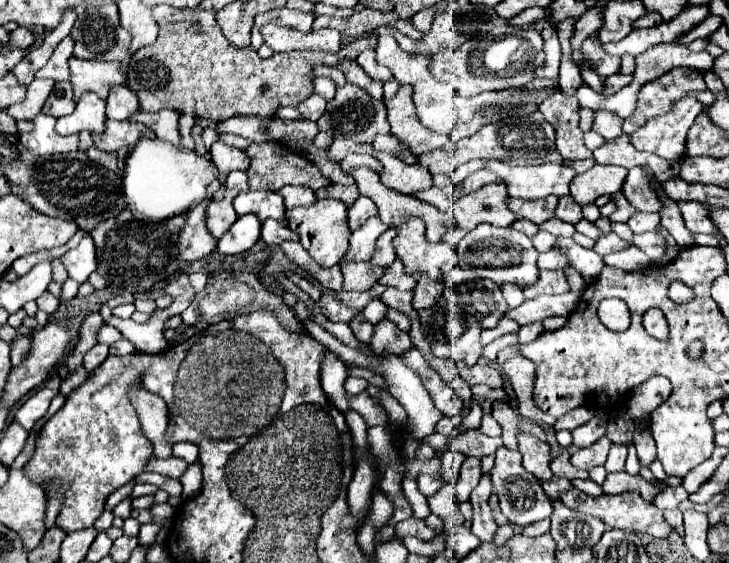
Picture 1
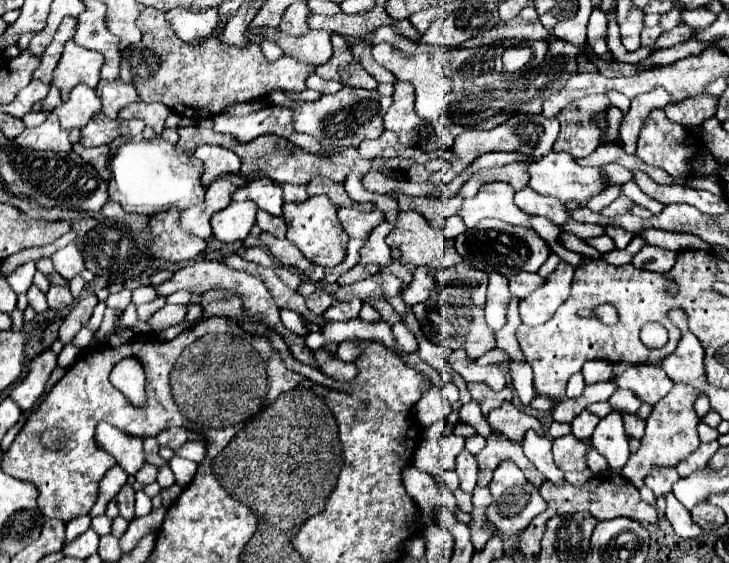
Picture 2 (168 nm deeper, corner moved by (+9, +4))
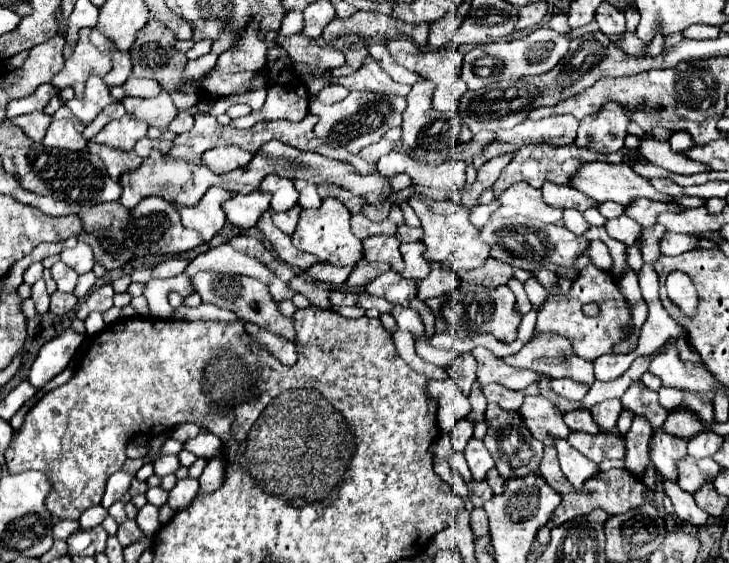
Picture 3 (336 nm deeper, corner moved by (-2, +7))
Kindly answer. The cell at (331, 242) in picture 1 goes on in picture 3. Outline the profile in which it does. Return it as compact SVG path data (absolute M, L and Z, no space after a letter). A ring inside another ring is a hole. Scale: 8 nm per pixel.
M327 197L327 199L323 199L321 207L317 207L317 209L303 209L301 211L297 229L291 235L291 239L293 239L293 243L295 243L295 247L299 251L313 253L323 263L357 265L363 259L363 245L353 235L351 227L349 227L349 217L351 217L351 213L347 211L347 207L343 207L343 203L339 199Z

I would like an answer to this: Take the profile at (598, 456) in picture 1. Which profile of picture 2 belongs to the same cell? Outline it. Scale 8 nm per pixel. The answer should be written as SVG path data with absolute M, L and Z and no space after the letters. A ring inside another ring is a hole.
M592 448L590 454L586 456L586 462L588 462L588 470L592 474L600 474L600 472L606 472L608 470L608 464L604 462L604 458L600 458L600 454L596 454L596 450Z

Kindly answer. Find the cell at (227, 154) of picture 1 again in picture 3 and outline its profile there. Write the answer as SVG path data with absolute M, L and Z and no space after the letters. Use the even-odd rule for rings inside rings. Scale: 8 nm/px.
M229 145L229 147L215 147L203 153L203 163L213 171L213 173L227 173L237 167L245 167L253 159L251 153L243 151L241 147Z

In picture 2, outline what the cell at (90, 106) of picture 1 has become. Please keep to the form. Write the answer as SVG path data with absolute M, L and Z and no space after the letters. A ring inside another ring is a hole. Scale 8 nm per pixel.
M78 84L70 92L70 100L54 108L54 114L60 118L64 130L72 130L72 128L84 128L88 120L100 112L100 108L102 104L96 92L84 84Z

